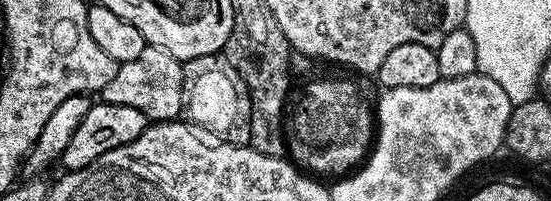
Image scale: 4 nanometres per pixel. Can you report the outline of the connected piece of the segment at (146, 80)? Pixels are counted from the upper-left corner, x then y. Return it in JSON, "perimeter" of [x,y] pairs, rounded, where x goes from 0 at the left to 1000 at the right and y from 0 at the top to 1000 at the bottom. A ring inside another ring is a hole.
{"perimeter":[[[267,229],[243,303],[211,328],[205,403],[183,458],[185,507],[256,542],[269,602],[318,602],[334,567],[332,313],[299,244]]]}

